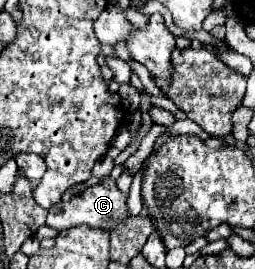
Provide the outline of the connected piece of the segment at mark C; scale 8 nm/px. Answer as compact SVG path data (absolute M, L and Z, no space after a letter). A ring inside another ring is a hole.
M103 176L99 178L97 184L85 188L79 196L75 196L73 200L69 202L59 202L55 206L49 208L49 216L47 216L47 226L53 228L53 230L67 230L71 226L81 226L81 224L87 224L91 228L105 228L105 230L112 230L123 222L125 218L129 218L129 210L127 210L127 194L123 194L119 188L117 188L117 182L115 178L111 176Z

